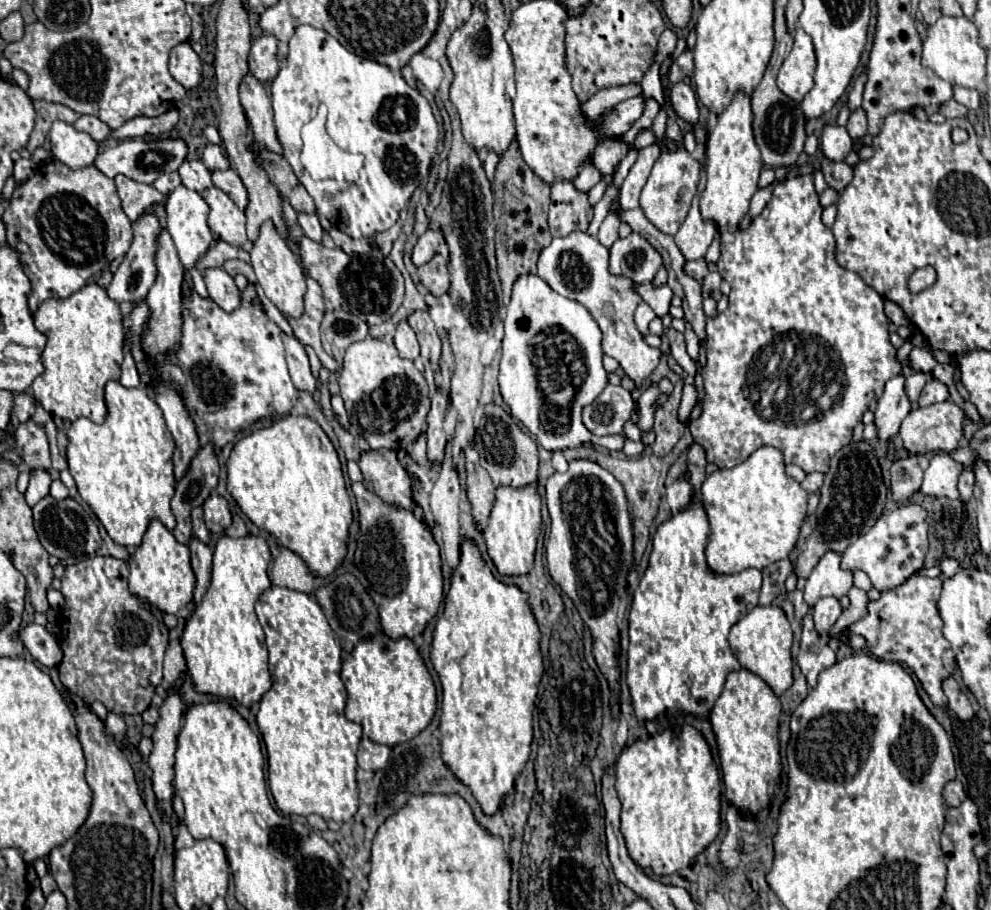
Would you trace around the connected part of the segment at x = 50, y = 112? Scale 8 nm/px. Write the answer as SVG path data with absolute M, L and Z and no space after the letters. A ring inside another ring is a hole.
M31 100L33 108L35 108L35 128L29 136L27 142L27 150L33 152L37 146L43 144L43 140L49 134L49 128L55 120L65 120L65 122L75 122L81 114L73 112L71 108L63 106L63 104L55 104L55 102L45 102L45 100Z

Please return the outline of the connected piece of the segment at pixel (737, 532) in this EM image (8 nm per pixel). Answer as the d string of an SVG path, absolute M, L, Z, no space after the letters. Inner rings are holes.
M761 446L745 462L729 470L713 472L701 486L701 502L707 510L711 526L711 536L705 550L709 568L719 574L737 574L747 568L763 570L777 560L789 558L807 512L807 496L807 490L803 490L799 482L785 474L783 452L773 446Z

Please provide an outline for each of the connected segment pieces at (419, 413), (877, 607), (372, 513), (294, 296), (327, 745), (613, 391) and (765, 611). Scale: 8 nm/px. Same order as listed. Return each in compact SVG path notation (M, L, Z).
M379 338L353 342L343 358L339 386L349 414L351 432L363 436L371 450L407 448L421 432L425 432L425 418L429 412L427 382L411 360L397 354L395 346L389 346Z
M913 574L901 586L881 592L879 600L869 600L867 616L851 624L841 640L849 642L853 634L863 636L867 642L867 650L881 658L905 664L913 670L923 690L929 694L931 702L945 710L947 716L955 716L955 712L947 706L947 698L941 690L945 678L953 676L955 670L955 654L951 644L941 636L941 618L937 616L937 596L941 594L941 578L921 578Z
M361 482L351 484L351 490L359 504L359 540L355 550L359 582L379 608L381 630L389 638L413 638L425 630L443 600L439 546L427 524L415 518L411 510L383 502Z
M271 220L263 222L259 228L259 238L253 244L251 250L251 266L257 274L257 282L261 284L265 296L283 312L289 316L301 316L303 308L303 296L305 296L305 276L301 272L301 266L297 264L293 252L287 246L287 240L277 232Z
M271 586L263 592L255 604L257 618L267 636L269 670L273 686L261 698L257 712L257 726L267 746L269 760L269 788L277 808L283 814L319 814L323 820L335 820L339 824L349 822L359 806L357 782L355 782L355 752L361 742L361 726L345 718L347 692L341 682L341 644L333 634L321 606L307 594Z
M607 384L601 396L583 408L583 424L593 436L621 434L623 424L633 412L633 398L621 386Z
M775 604L755 606L729 632L729 644L735 656L739 658L741 666L759 674L777 696L781 696L793 682L791 678L791 666L793 666L791 640L793 640L793 632L791 632L789 620L785 612Z

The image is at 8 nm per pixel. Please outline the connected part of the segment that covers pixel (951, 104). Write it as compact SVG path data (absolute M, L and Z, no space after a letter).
M951 98L949 102L939 106L939 114L943 114L945 118L963 118L963 116L967 116L967 108Z

